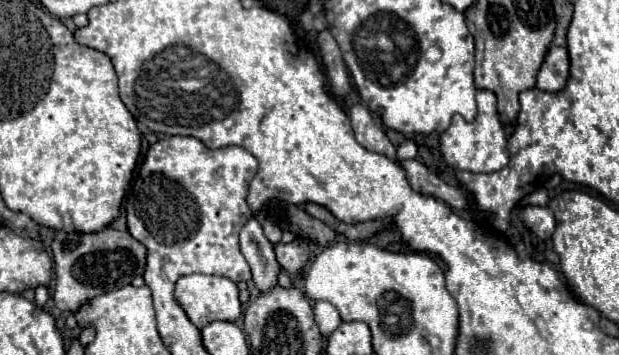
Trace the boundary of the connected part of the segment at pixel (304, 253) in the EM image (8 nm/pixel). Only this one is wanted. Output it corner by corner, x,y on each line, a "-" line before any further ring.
295,240
291,244
277,244
275,250
277,250
277,262
289,274
299,272
309,258
309,244
301,240

